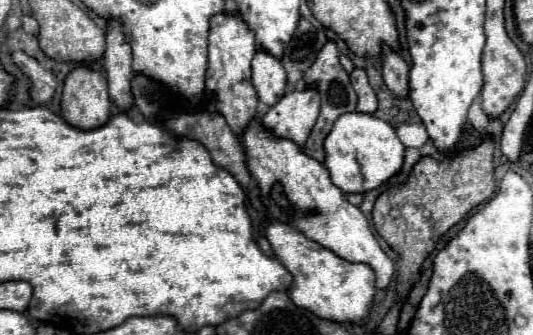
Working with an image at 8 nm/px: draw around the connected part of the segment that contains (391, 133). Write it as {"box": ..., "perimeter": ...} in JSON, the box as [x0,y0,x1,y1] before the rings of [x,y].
{"box":[324,113,406,195],"perimeter":[[[366,113],[340,115],[330,135],[326,137],[324,149],[326,149],[324,165],[330,171],[332,183],[344,193],[362,193],[362,195],[368,193],[370,189],[378,189],[390,177],[398,175],[406,155],[406,147],[398,139],[394,127]]]}

